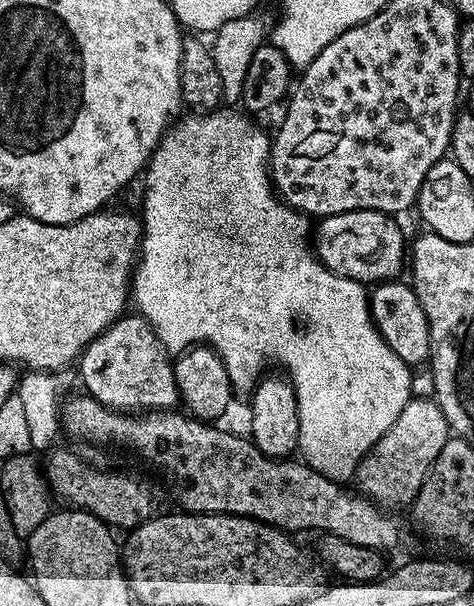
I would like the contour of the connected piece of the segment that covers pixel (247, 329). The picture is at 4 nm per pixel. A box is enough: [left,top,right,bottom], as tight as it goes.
[131,110,411,482]

